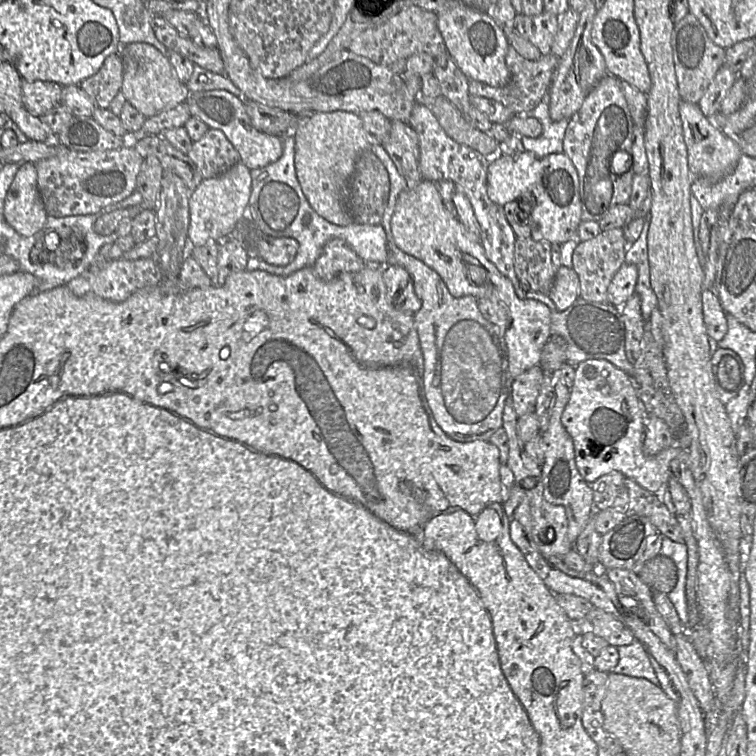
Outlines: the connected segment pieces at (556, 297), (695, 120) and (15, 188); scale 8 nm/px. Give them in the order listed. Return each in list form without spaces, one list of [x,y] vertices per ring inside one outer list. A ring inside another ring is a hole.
[[[567,266],[556,270],[555,280],[548,297],[553,301],[558,311],[564,311],[579,299],[580,282],[577,273]]]
[[[681,100],[679,113],[682,120],[683,136],[687,147],[688,167],[693,178],[720,181],[729,175],[737,165],[742,152],[739,146],[714,123],[714,118],[706,117],[698,103]]]
[[[35,164],[20,166],[5,198],[4,216],[24,237],[33,236],[44,227],[48,214],[38,189]]]

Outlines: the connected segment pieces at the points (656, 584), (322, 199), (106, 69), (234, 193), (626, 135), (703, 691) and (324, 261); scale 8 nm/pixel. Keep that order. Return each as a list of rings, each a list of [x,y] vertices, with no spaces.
[[[658,554],[638,570],[637,575],[652,591],[667,594],[677,582],[677,566],[668,556]]]
[[[346,111],[316,112],[303,116],[292,130],[295,138],[295,170],[311,208],[338,226],[354,220],[343,202],[343,192],[359,156],[369,148],[359,115]]]
[[[118,53],[109,55],[101,68],[91,77],[83,80],[79,87],[100,108],[108,109],[114,97],[121,92],[123,62]]]
[[[241,161],[220,176],[201,181],[189,196],[188,239],[192,247],[203,246],[209,240],[220,243],[228,239],[237,222],[246,214],[251,195],[251,183],[251,170]]]
[[[606,74],[586,96],[580,109],[569,119],[563,140],[563,153],[572,161],[579,180],[579,201],[581,218],[585,221],[599,221],[613,207],[627,203],[632,191],[634,172],[632,169],[617,173],[613,168],[616,153],[621,150],[631,153],[631,142],[636,142],[633,120],[624,97],[621,80]]]
[[[681,632],[675,635],[675,657],[685,673],[689,685],[703,712],[711,708],[714,691],[704,661],[698,655],[690,639]]]
[[[342,240],[328,241],[312,265],[323,279],[331,279],[343,272],[358,272],[365,267],[364,261]]]

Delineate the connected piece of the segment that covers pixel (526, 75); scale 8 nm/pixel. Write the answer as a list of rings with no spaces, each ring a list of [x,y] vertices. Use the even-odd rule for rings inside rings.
[[[510,45],[507,50],[505,62],[510,72],[509,82],[502,87],[469,80],[469,94],[471,97],[484,97],[500,102],[511,109],[515,114],[525,114],[533,110],[549,93],[560,58],[552,53],[542,55],[538,60],[528,60],[522,57]]]

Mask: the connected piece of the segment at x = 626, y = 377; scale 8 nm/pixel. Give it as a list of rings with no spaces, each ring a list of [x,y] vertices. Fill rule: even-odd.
[[[589,359],[575,365],[575,378],[569,401],[561,415],[561,423],[573,440],[575,463],[580,475],[591,483],[602,475],[618,471],[650,492],[665,488],[670,478],[670,463],[683,449],[671,446],[656,455],[648,456],[644,453],[643,442],[648,415],[631,376],[606,360]]]

